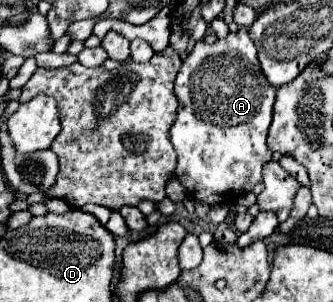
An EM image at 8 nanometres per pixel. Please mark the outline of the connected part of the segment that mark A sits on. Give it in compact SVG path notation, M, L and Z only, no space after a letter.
M239 28L239 32L229 34L227 38L217 40L213 44L207 44L203 40L197 42L177 74L175 94L179 98L179 110L177 120L171 128L171 144L177 152L177 180L199 202L211 206L227 204L227 200L235 202L261 180L261 168L265 162L271 160L269 146L265 148L265 142L257 138L267 138L269 114L275 102L275 88L261 72L257 48L249 38L247 28Z

